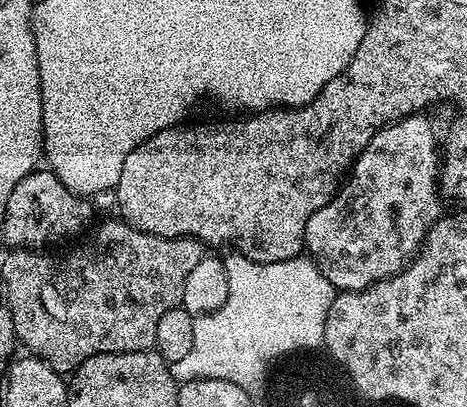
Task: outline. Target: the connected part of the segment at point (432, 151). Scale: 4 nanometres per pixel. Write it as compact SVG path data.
M414 113L408 115L406 119L398 119L396 123L386 123L385 126L380 127L371 137L369 144L365 146L364 151L362 151L361 154L358 155L357 160L354 161L347 178L340 184L337 194L329 200L327 205L320 207L307 221L304 250L308 252L313 262L317 264L317 268L321 270L323 278L338 292L362 291L381 279L387 279L390 275L397 274L397 272L402 270L402 268L416 256L417 252L421 250L421 244L424 243L429 228L432 227L438 219L442 218L442 196L439 194L439 159L437 163L437 139L433 136L433 127L429 124L427 116L428 114L425 113Z

